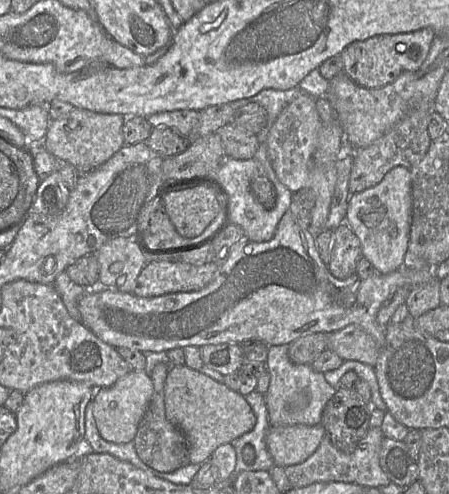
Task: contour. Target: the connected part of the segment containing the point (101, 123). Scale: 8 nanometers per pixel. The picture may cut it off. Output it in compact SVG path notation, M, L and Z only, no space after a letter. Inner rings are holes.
M73 108L65 117L51 120L42 146L60 162L73 166L79 174L87 174L107 162L124 145L122 127L125 117Z

